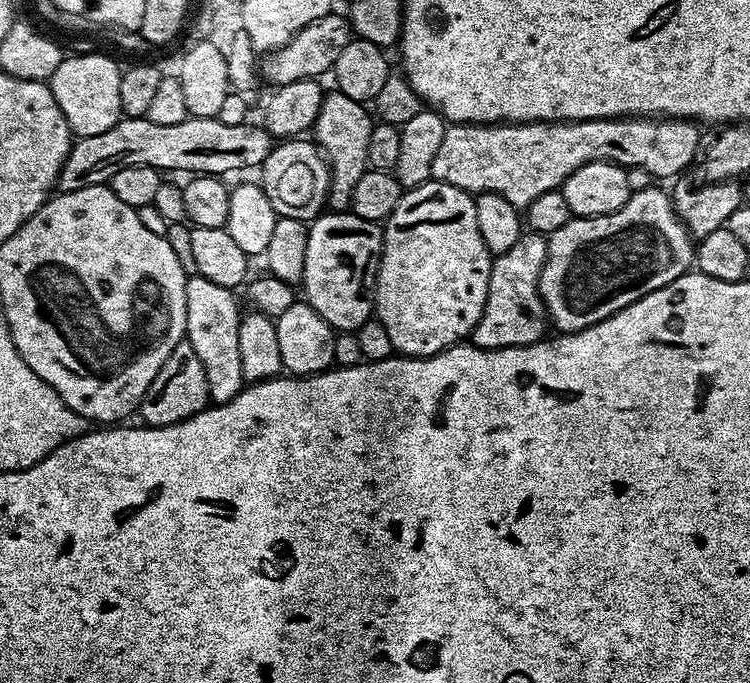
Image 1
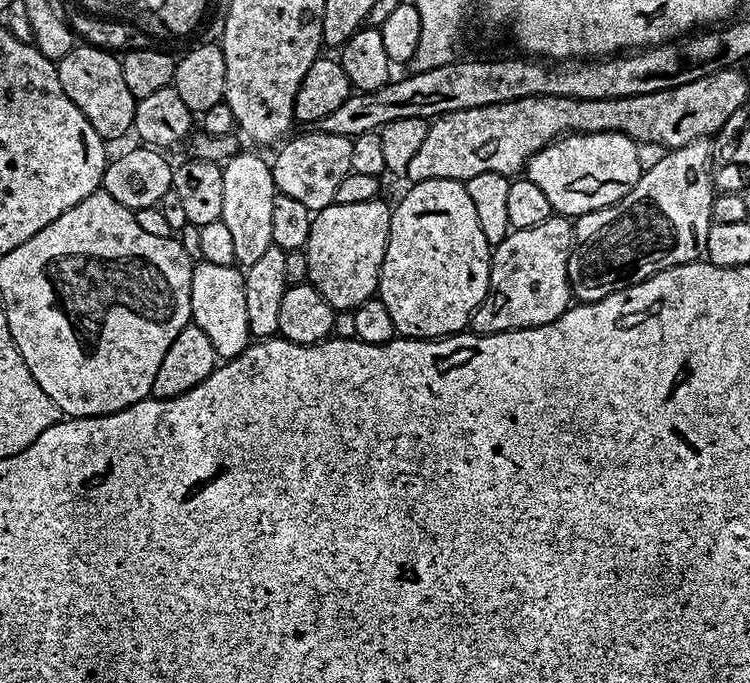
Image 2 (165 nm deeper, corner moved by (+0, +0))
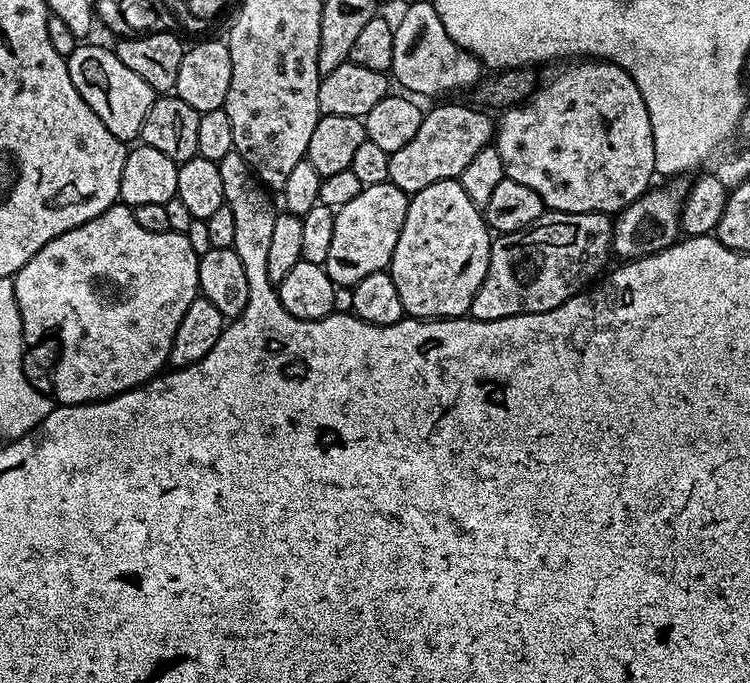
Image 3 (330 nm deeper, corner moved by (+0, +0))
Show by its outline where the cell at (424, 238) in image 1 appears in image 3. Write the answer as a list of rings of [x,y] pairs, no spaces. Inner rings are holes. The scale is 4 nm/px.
[[[459,179],[434,182],[426,186],[426,190],[411,193],[406,222],[402,222],[402,234],[398,234],[398,246],[394,246],[390,265],[394,286],[398,286],[405,313],[418,320],[463,317],[471,309],[474,294],[478,294],[486,278],[493,239],[481,209],[476,208],[470,198],[466,198],[466,190],[462,190]]]

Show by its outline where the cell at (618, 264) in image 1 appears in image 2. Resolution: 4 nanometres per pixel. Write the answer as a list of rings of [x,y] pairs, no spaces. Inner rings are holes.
[[[707,139],[695,140],[684,148],[665,151],[656,163],[647,165],[641,171],[638,182],[630,194],[618,202],[593,212],[587,212],[574,220],[574,240],[570,262],[568,263],[568,281],[573,297],[579,303],[598,302],[629,284],[637,284],[662,270],[674,266],[692,264],[701,259],[706,250],[706,234],[710,234],[712,222],[712,201],[714,185],[712,172],[708,168],[708,159],[712,148]]]

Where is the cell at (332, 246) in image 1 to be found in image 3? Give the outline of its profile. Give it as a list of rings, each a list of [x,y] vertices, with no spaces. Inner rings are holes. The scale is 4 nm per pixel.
[[[391,182],[362,189],[358,198],[335,209],[334,239],[323,264],[326,274],[342,288],[362,282],[362,278],[385,271],[392,263],[394,246],[398,246],[398,234],[402,234],[402,222],[406,222],[409,193],[398,190]]]

